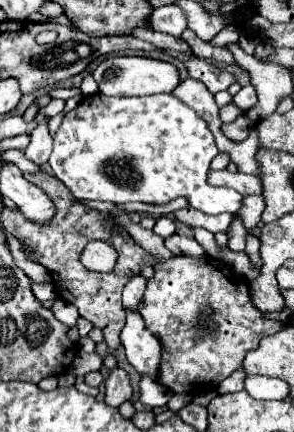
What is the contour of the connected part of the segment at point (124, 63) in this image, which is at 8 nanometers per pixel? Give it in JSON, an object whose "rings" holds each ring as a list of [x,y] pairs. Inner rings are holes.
{"rings":[[[109,57],[93,71],[93,79],[103,95],[111,97],[139,97],[153,93],[171,93],[179,83],[179,73],[173,63],[147,57]]]}

